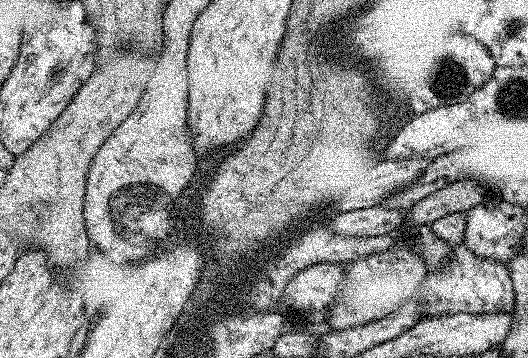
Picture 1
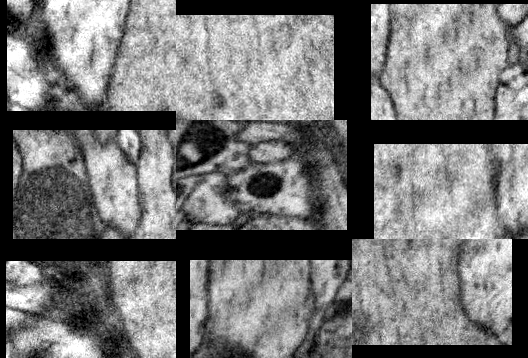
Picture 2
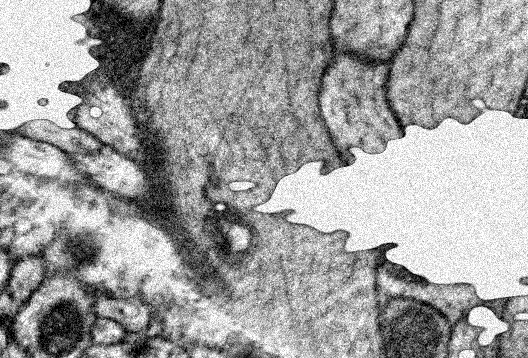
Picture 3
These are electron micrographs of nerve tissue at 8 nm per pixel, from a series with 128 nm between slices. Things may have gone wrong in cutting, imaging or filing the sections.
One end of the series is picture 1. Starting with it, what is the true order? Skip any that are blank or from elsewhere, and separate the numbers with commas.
1, 3, 2

